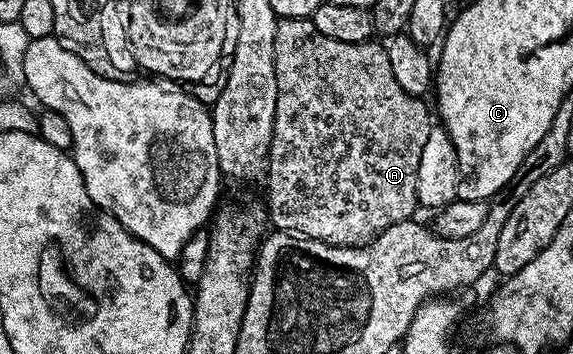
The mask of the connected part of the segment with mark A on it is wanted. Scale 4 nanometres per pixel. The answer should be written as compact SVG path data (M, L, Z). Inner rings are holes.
M279 18L277 24L277 36L275 37L275 75L277 76L277 104L275 105L275 119L273 120L273 132L271 133L271 153L267 156L267 169L265 174L265 183L267 182L267 214L271 217L271 222L276 231L285 234L297 234L304 238L316 238L318 242L328 242L330 246L365 246L371 239L383 234L385 228L389 228L398 222L408 221L412 217L411 214L417 210L419 206L419 198L417 196L417 164L421 164L421 151L425 149L425 140L429 140L429 132L433 125L431 114L427 111L426 101L422 97L415 97L405 92L397 84L397 79L393 76L392 65L389 64L389 56L387 55L386 45L380 44L378 41L358 42L357 44L345 44L341 40L332 40L329 36L324 36L322 32L317 32L317 28L311 22L310 18Z

